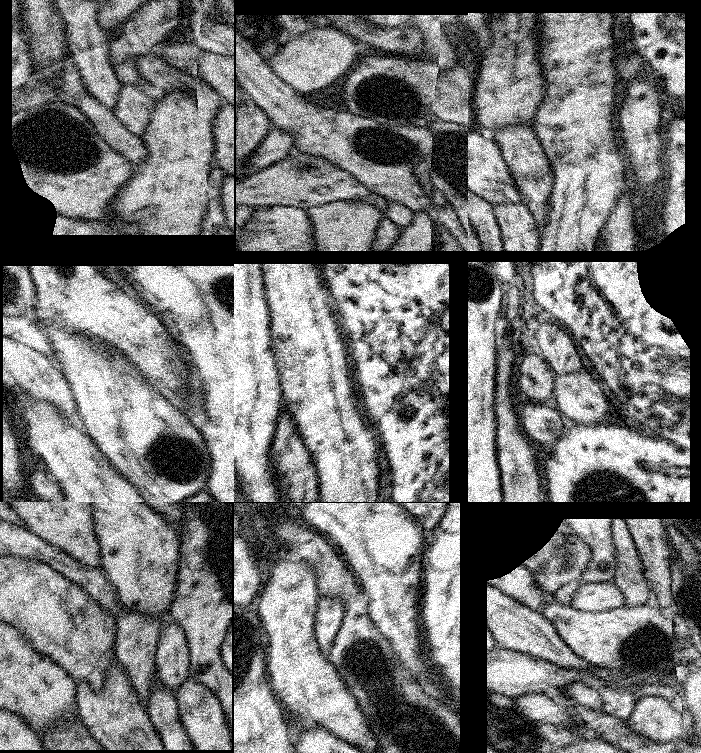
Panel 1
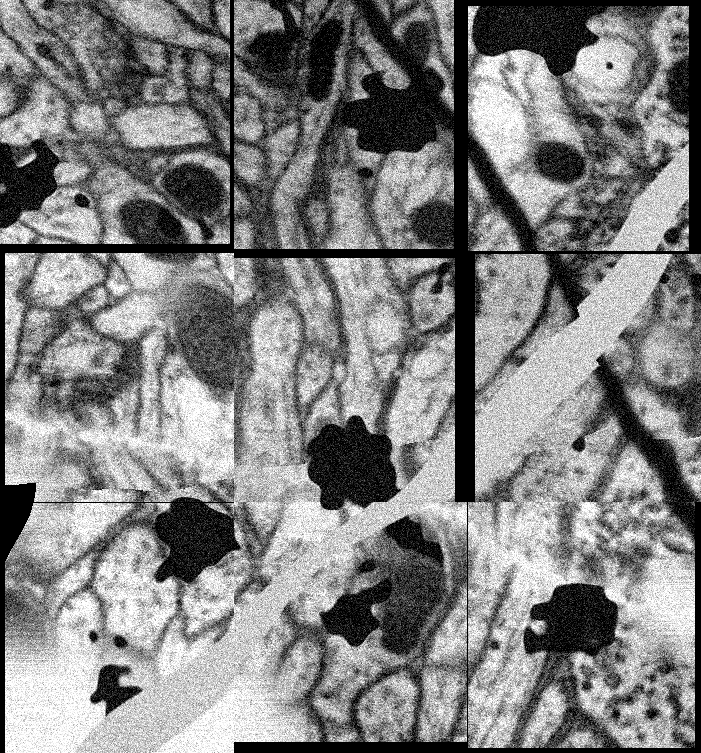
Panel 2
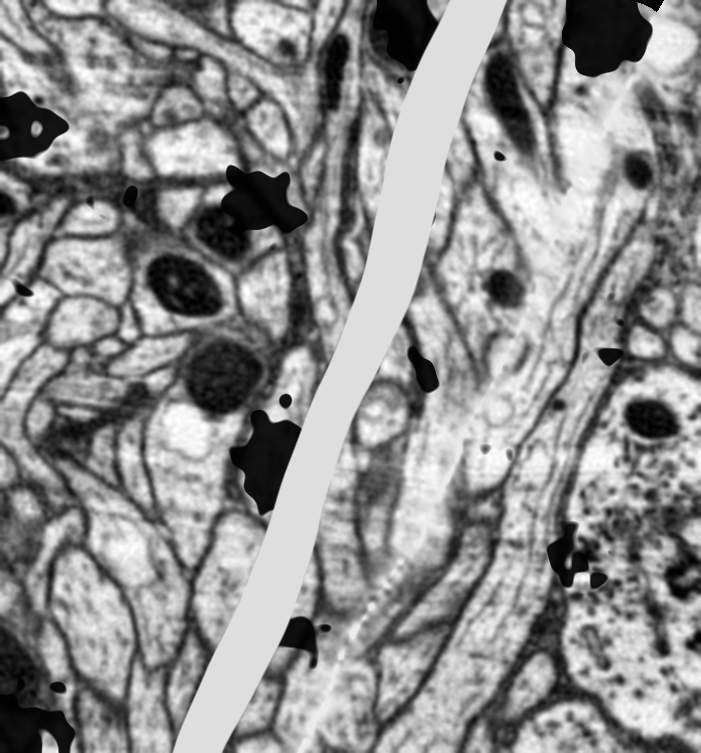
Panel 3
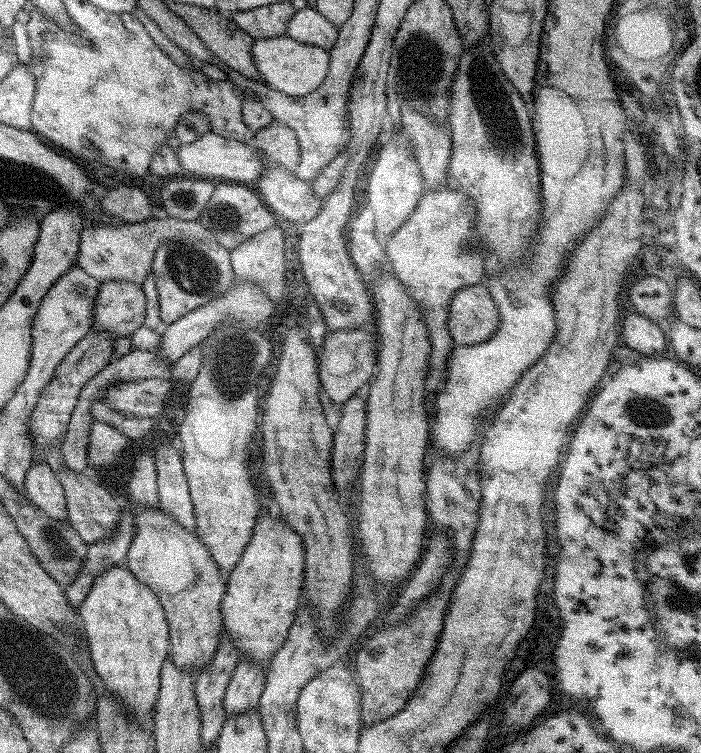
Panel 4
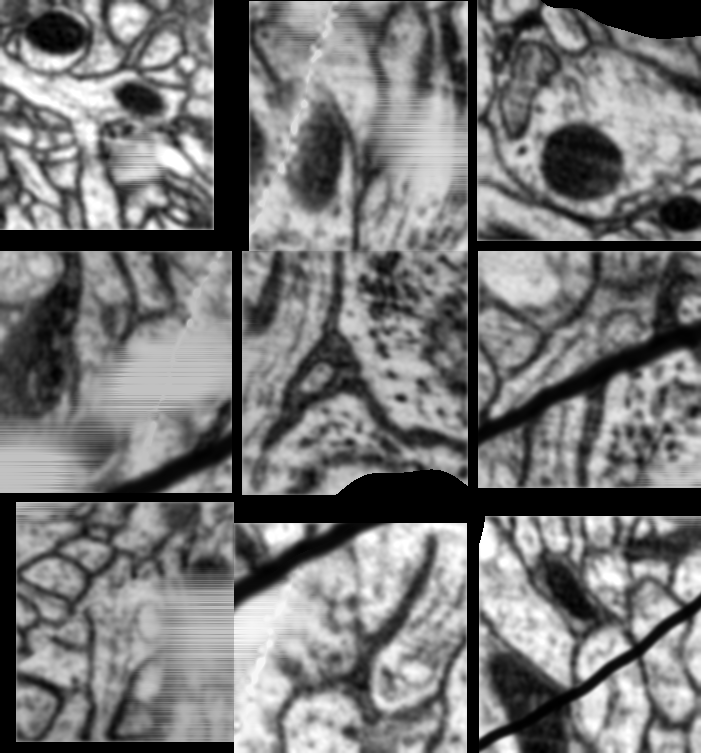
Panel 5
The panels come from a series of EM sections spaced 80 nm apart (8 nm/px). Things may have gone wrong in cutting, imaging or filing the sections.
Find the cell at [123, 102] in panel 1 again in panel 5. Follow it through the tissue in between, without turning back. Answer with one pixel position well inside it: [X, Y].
[554, 528]

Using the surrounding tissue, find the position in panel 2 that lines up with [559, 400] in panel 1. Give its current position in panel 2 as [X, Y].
[644, 335]

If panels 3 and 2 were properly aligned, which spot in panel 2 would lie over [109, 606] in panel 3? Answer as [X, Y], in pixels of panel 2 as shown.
[157, 587]

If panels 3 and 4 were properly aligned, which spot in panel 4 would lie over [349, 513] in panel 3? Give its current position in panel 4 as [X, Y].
[328, 481]

